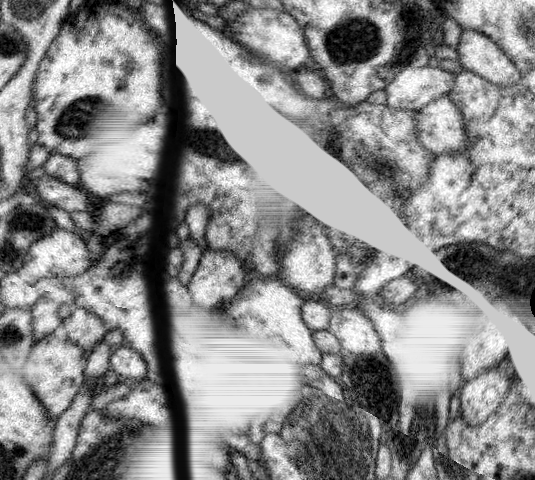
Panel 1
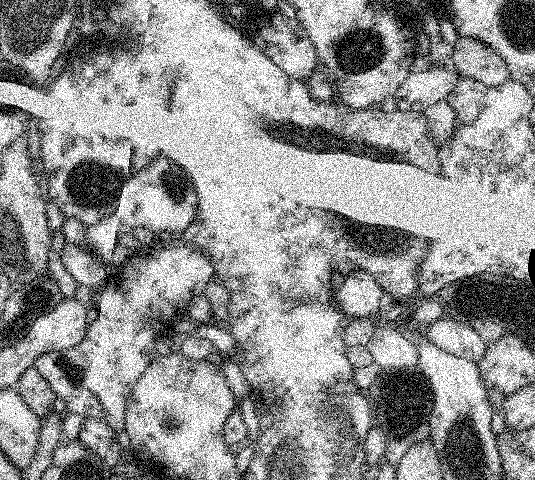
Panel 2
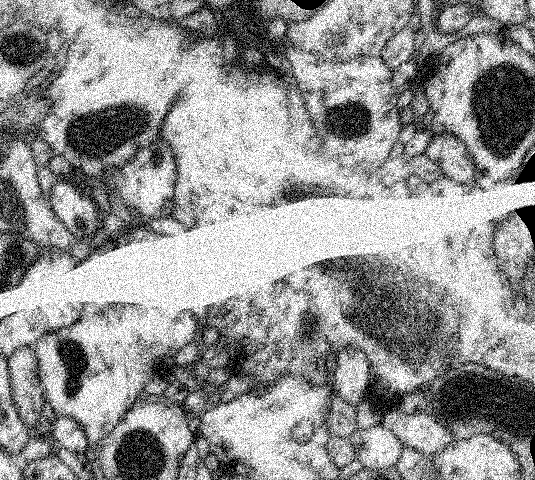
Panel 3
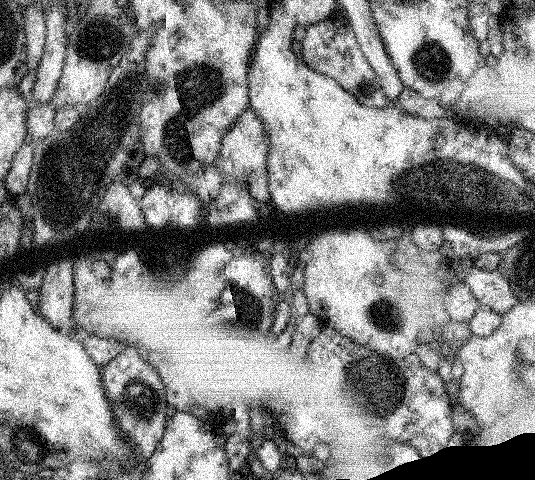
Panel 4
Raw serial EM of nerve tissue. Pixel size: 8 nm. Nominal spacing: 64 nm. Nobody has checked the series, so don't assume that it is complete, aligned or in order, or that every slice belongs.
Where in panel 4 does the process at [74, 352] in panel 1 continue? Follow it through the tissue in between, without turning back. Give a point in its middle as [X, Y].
[55, 298]

